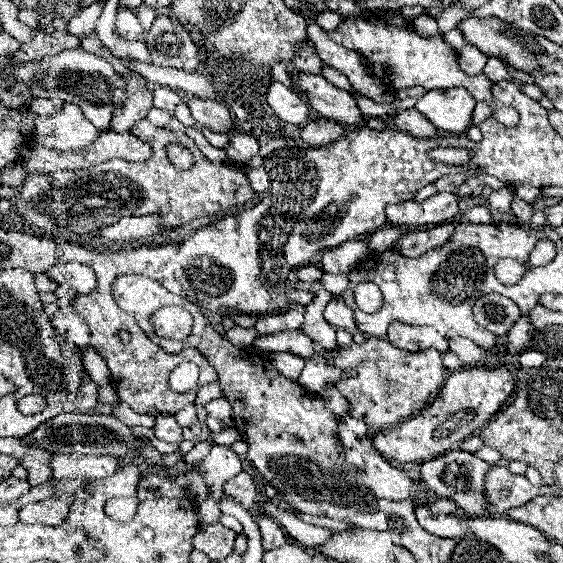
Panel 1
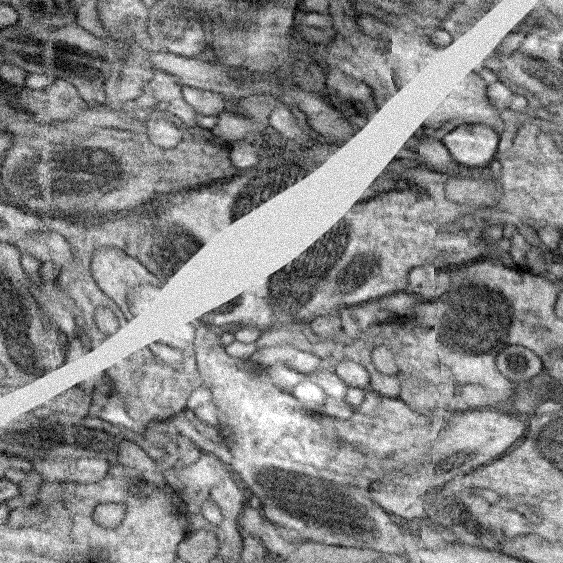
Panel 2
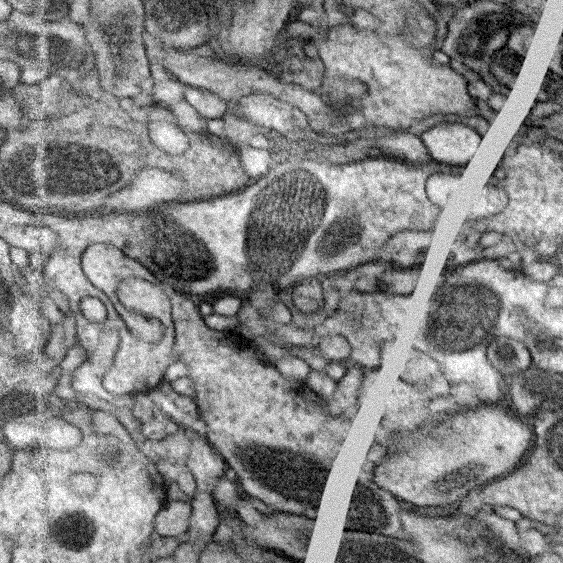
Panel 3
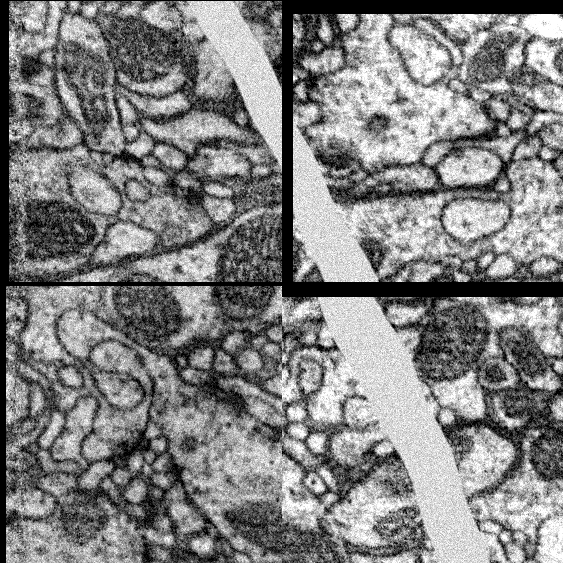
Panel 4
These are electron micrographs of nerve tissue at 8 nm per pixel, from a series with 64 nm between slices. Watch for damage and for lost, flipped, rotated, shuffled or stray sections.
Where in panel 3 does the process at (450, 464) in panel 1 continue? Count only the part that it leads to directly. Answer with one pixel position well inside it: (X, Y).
(500, 535)

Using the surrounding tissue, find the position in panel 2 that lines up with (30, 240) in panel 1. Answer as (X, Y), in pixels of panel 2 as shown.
(14, 213)

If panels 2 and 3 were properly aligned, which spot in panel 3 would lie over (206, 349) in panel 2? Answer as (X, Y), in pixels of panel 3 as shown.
(184, 320)

